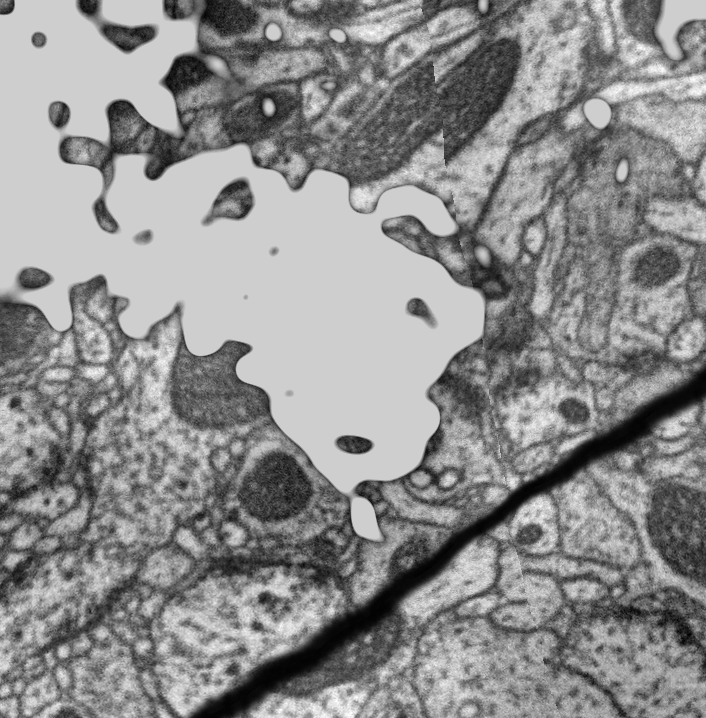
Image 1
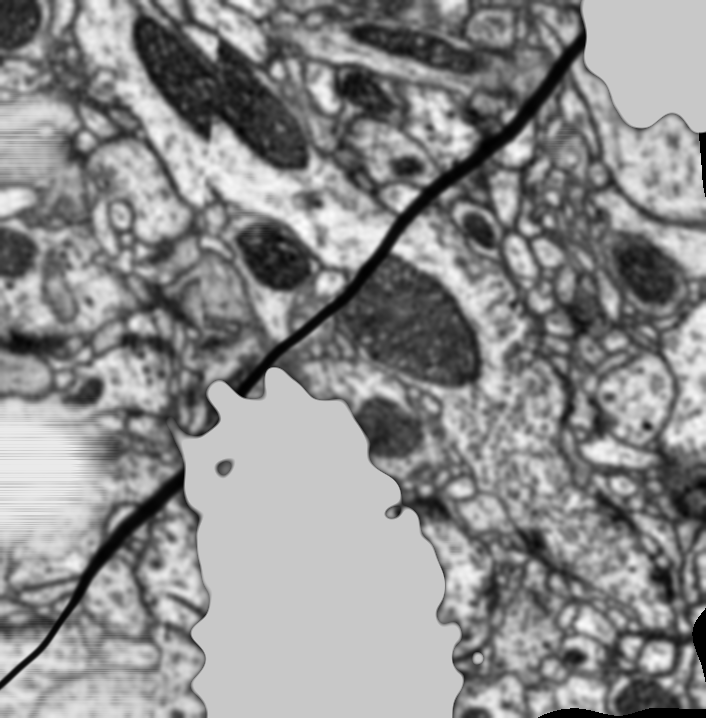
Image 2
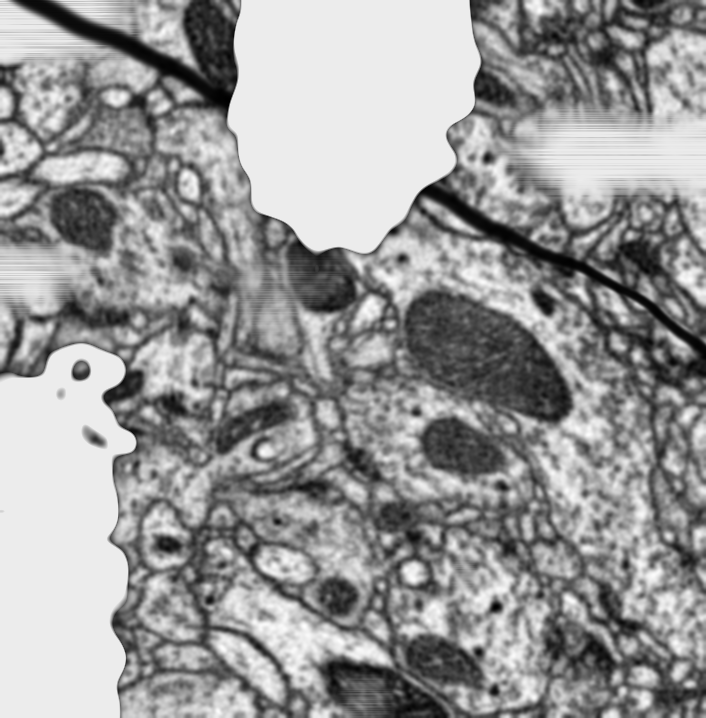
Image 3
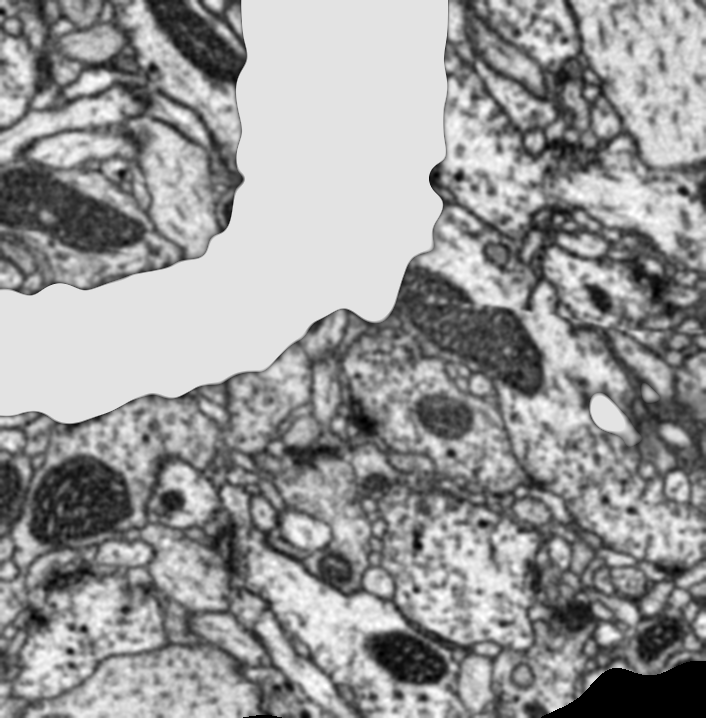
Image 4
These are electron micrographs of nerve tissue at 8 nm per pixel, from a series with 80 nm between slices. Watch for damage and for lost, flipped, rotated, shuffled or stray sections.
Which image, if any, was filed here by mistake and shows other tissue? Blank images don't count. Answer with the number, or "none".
none

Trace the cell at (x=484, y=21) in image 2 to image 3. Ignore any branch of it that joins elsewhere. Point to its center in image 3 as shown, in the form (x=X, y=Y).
(x=544, y=79)

